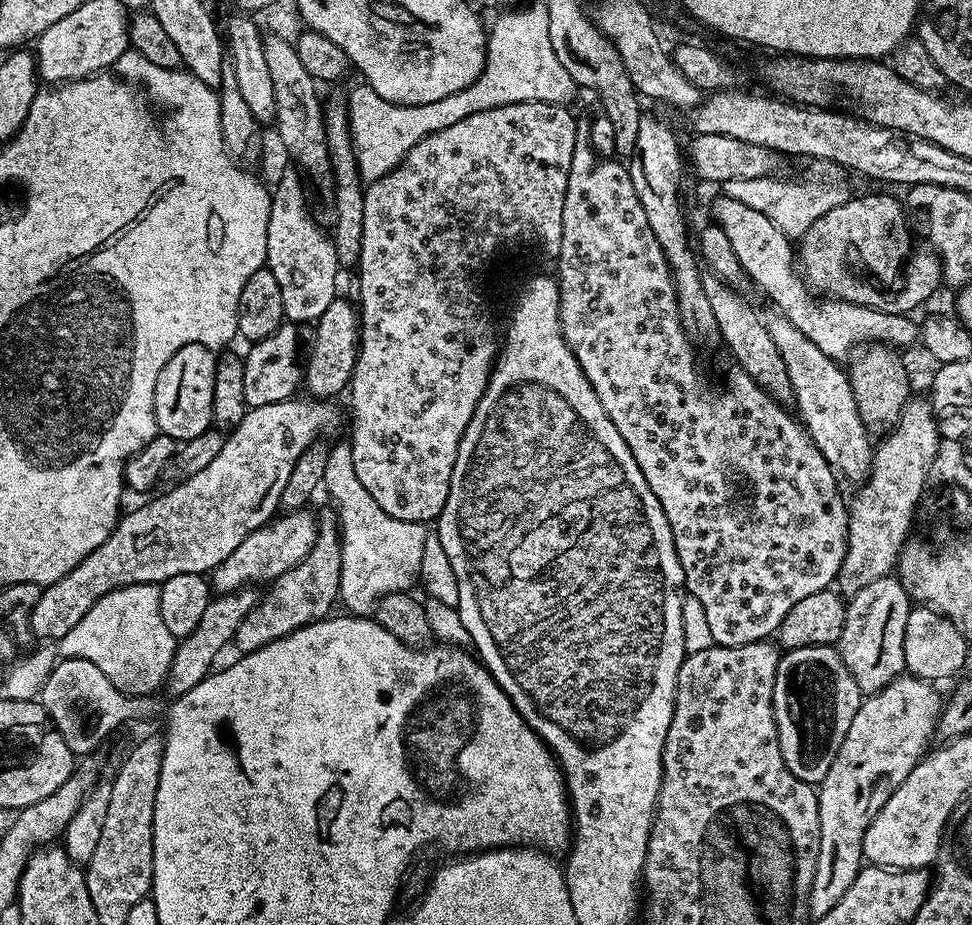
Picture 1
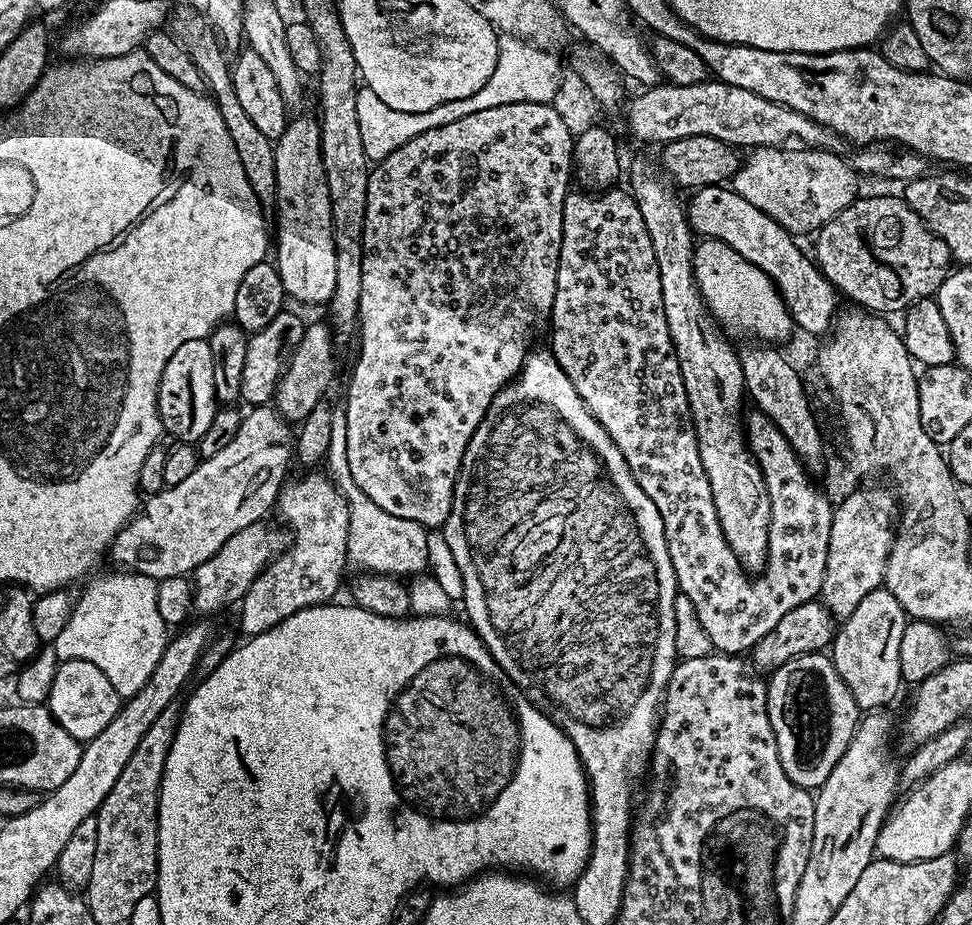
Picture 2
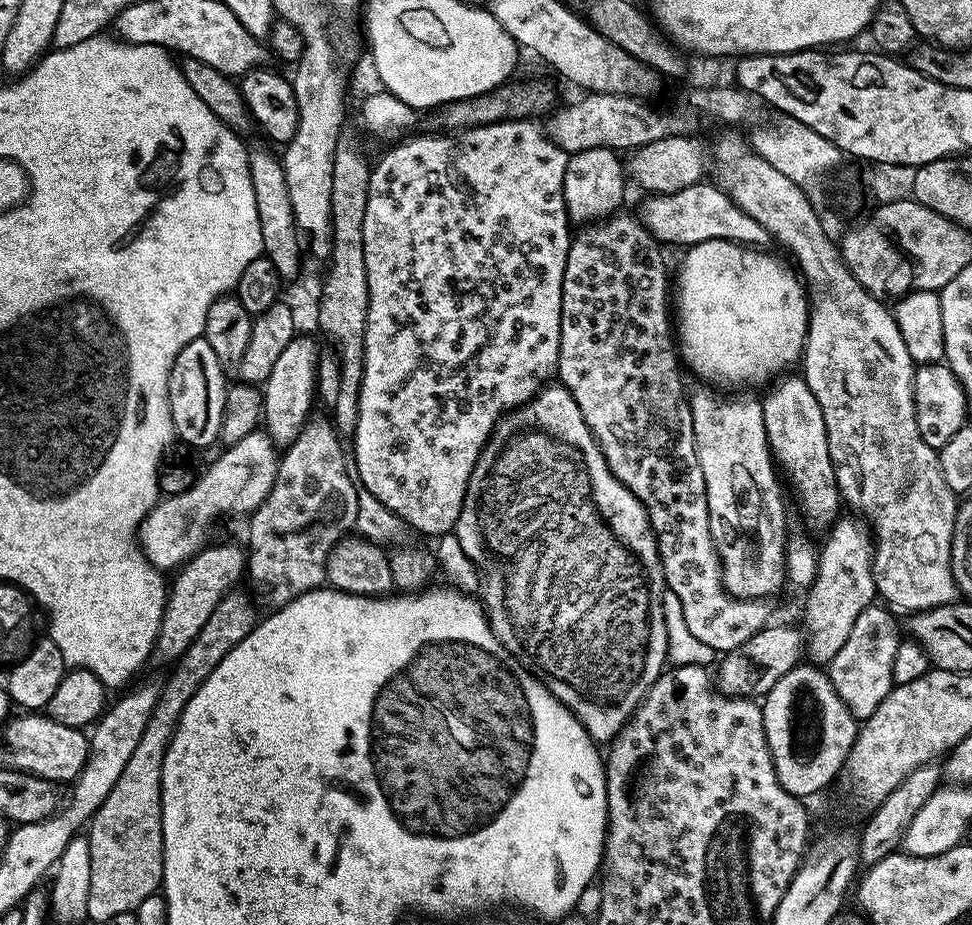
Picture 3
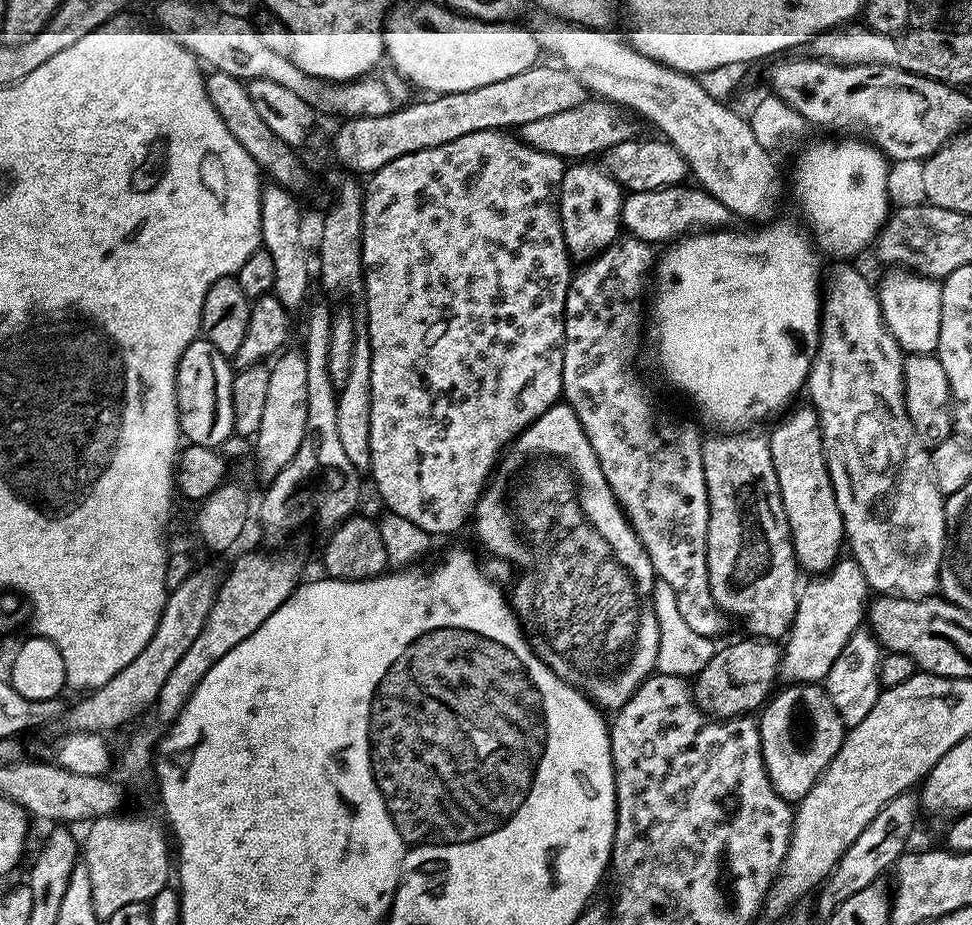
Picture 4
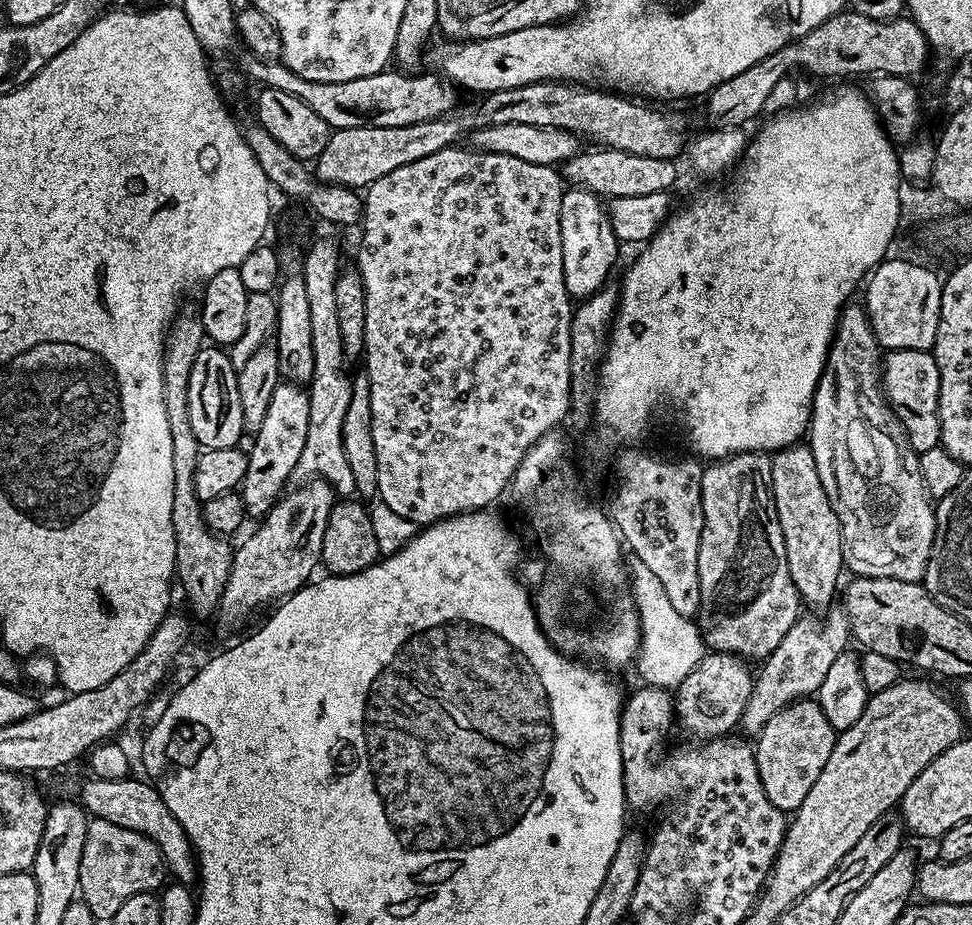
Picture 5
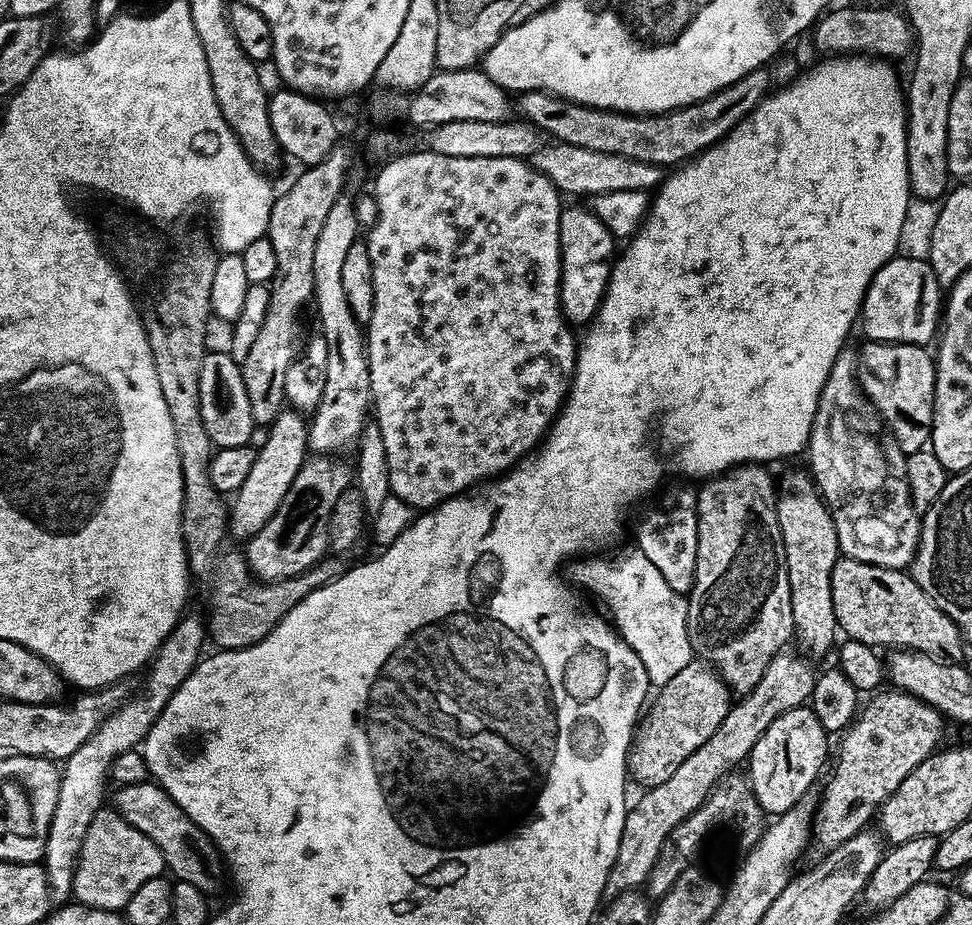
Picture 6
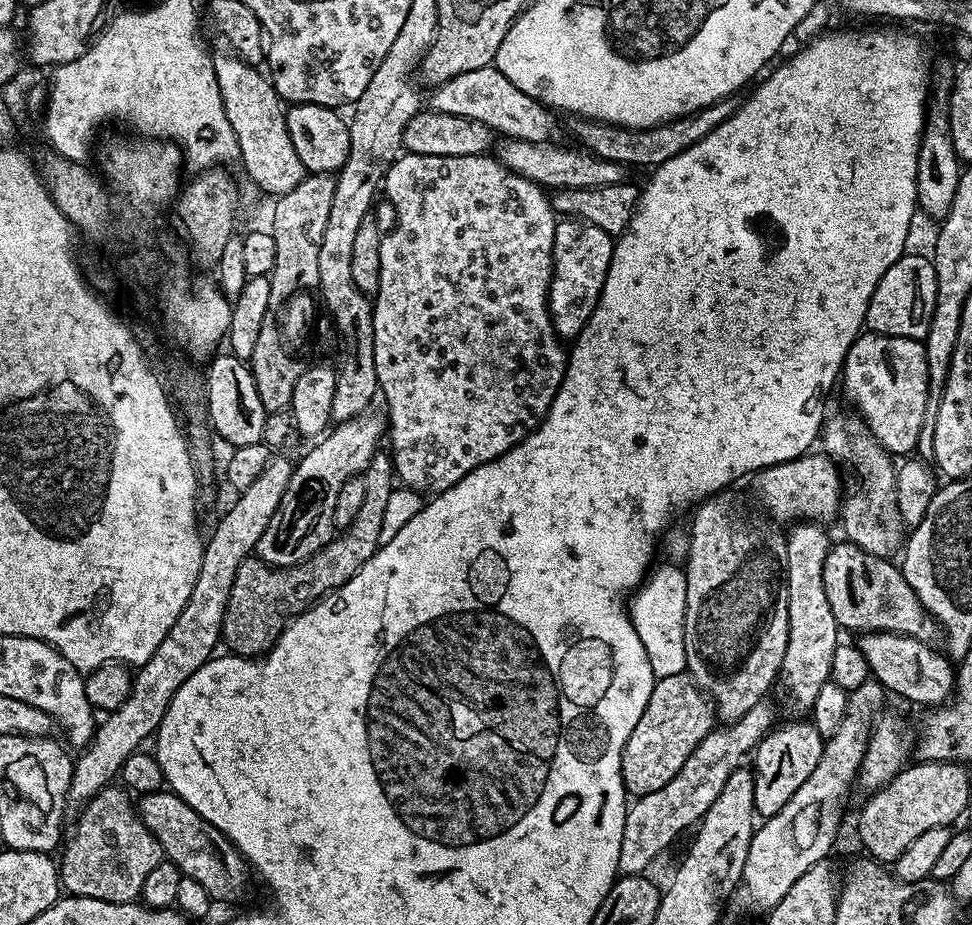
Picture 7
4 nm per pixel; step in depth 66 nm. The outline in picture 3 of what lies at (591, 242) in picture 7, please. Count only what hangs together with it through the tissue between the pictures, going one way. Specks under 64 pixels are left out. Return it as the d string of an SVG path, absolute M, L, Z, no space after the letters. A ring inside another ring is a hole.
M590 148L569 155L563 174L563 200L569 219L577 224L599 221L613 215L624 200L626 164L615 148Z

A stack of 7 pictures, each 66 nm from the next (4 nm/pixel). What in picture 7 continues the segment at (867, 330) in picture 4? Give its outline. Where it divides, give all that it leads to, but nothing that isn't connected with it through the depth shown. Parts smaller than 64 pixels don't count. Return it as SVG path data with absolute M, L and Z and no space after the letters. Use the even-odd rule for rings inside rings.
M836 412L827 417L822 425L822 444L824 440L823 455L831 456L837 465L852 471L852 485L847 485L840 501L838 521L844 531L843 539L849 544L856 544L866 554L874 556L891 557L892 551L899 549L902 544L902 521L896 506L896 470L897 465L893 457L885 448L872 437L872 431L865 426L864 421L854 414L847 416L844 412Z

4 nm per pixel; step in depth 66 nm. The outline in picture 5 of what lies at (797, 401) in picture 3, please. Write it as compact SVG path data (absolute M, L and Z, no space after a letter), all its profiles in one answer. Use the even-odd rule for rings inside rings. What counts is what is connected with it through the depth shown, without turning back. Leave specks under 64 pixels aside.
M797 442L789 448L779 448L771 453L774 504L777 507L778 522L785 538L786 561L790 577L800 595L801 601L812 608L824 610L832 599L837 599L840 571L845 571L842 526L826 490L822 490L822 478L818 478L818 465L807 443ZM840 584L840 585L839 585ZM836 587L837 592L836 592ZM828 604L828 605L827 605Z

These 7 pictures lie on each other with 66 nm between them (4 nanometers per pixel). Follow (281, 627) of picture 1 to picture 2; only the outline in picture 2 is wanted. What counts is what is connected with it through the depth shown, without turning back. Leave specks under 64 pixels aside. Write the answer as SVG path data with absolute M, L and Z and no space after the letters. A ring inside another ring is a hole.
M312 470L305 480L289 479L280 489L275 511L292 527L296 541L254 578L238 605L240 628L245 637L257 636L278 626L290 614L315 604L327 604L340 588L340 575L349 563L347 542L350 534L350 506L335 481L323 471Z

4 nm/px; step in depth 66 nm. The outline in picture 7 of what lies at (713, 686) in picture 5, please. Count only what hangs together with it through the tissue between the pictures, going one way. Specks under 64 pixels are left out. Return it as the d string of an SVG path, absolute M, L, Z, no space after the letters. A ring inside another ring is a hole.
M680 672L672 677L657 679L652 687L650 702L646 702L646 710L642 710L642 718L638 718L638 726L634 726L634 734L626 738L622 750L620 773L625 793L635 798L662 790L662 786L666 786L666 782L682 770L686 758L690 758L692 751L713 728L713 701L690 675Z

